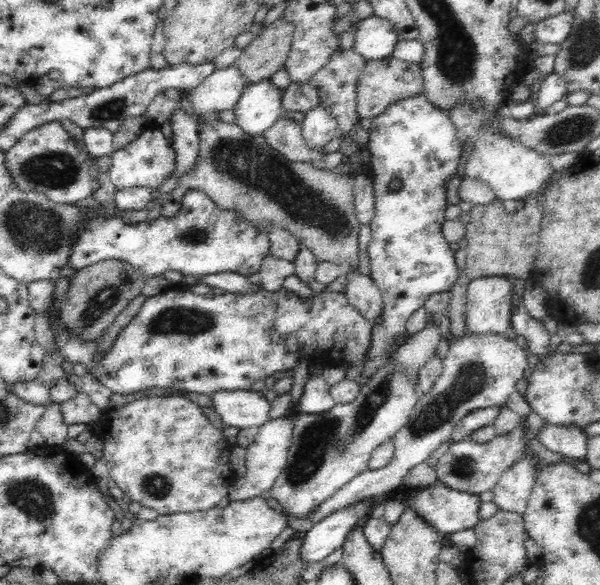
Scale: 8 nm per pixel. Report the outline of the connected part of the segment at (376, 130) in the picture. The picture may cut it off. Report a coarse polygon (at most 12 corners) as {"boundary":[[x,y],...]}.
{"boundary":[[423,94],[372,120],[360,376],[458,278],[442,235],[462,141]]}

